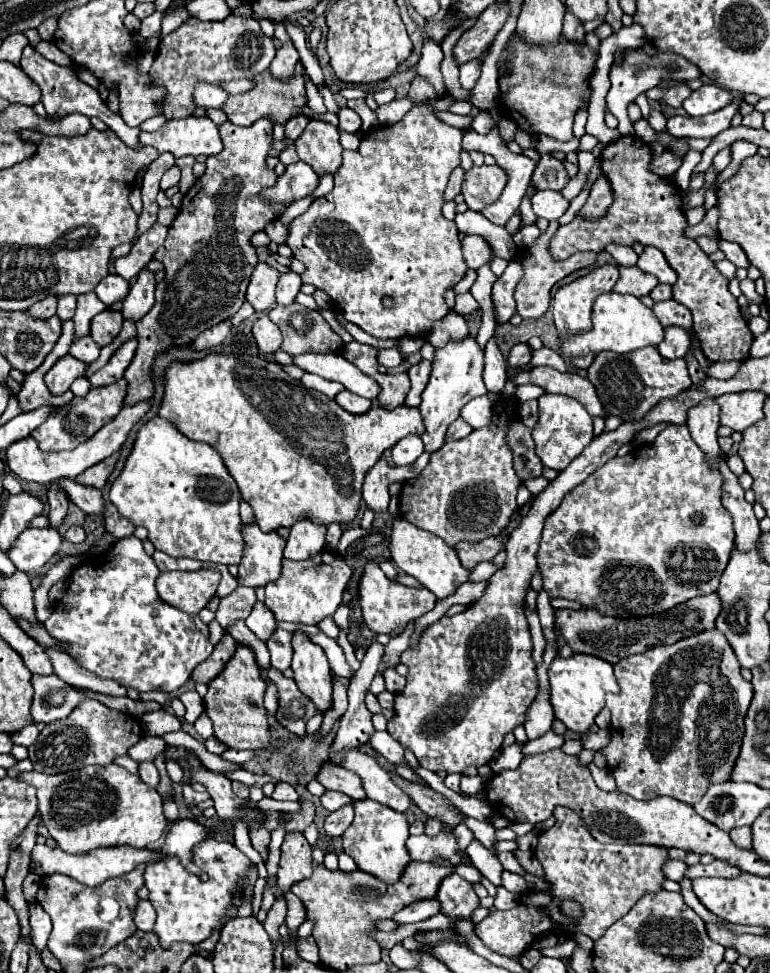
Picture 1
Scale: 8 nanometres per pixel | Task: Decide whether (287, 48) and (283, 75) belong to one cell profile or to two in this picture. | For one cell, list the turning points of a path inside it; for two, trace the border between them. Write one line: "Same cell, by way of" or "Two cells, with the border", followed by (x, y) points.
Same cell, by way of (280, 64)

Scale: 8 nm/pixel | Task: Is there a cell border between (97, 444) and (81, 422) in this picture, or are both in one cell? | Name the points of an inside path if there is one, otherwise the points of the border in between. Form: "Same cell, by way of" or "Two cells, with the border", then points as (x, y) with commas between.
Two cells, with the border (54, 452), (75, 449), (80, 443), (87, 441), (92, 435), (95, 435), (102, 429), (104, 425), (112, 421), (121, 410)

